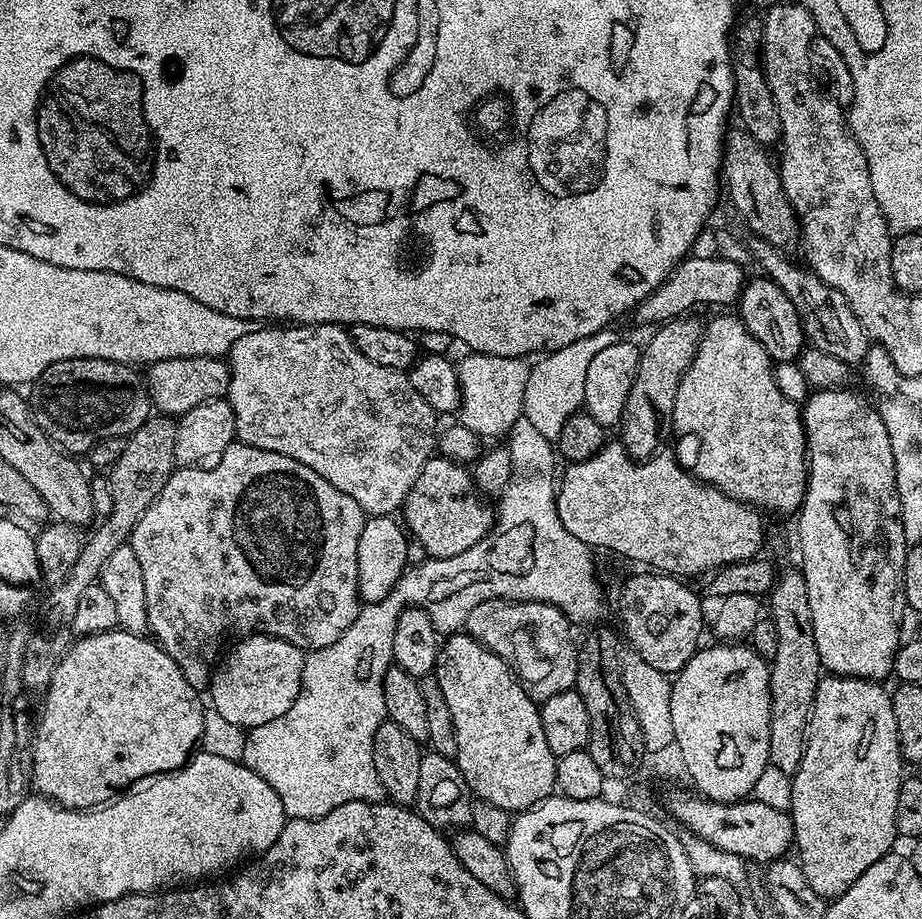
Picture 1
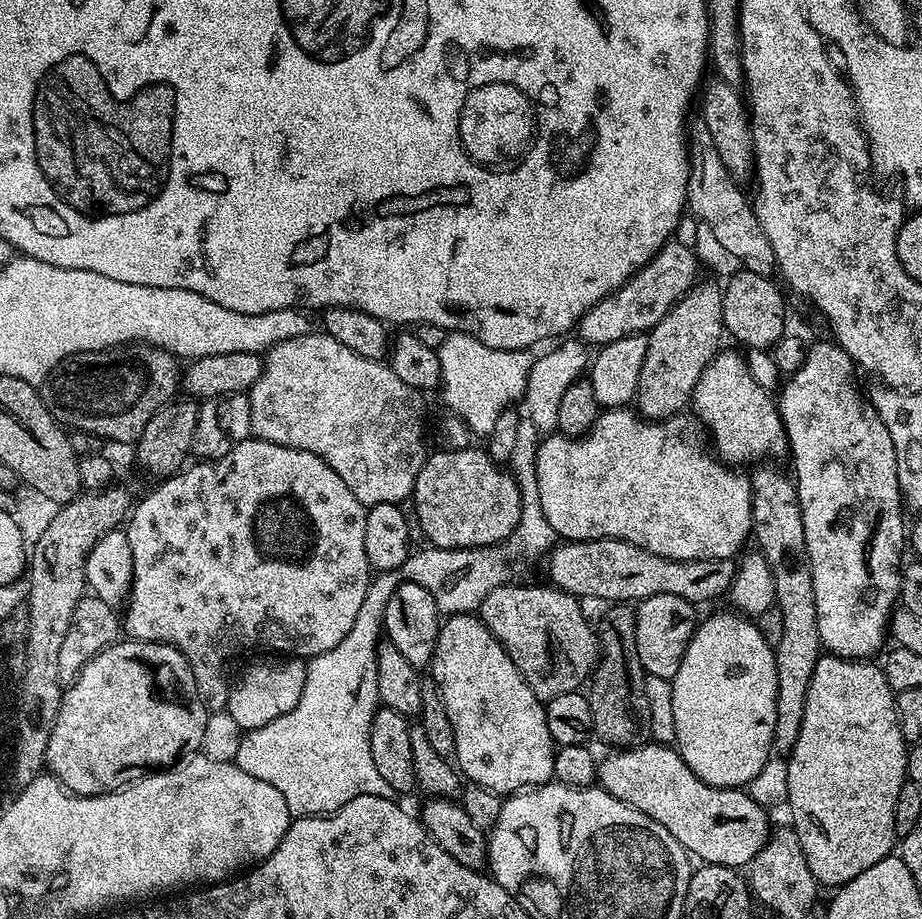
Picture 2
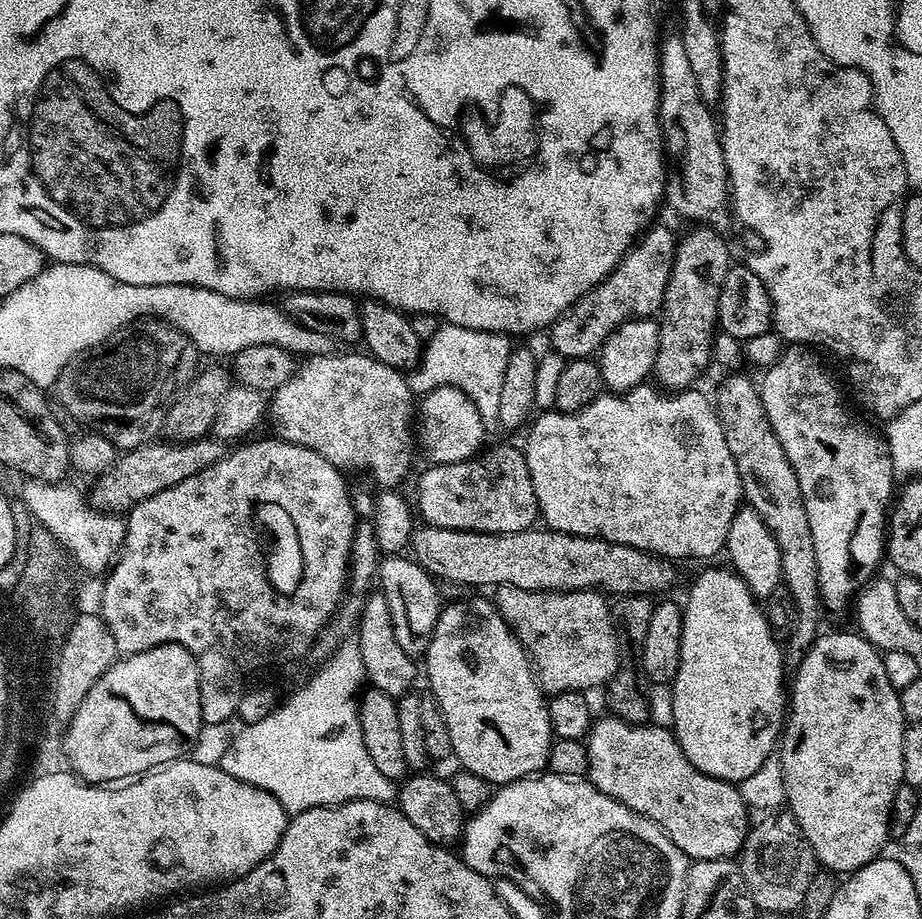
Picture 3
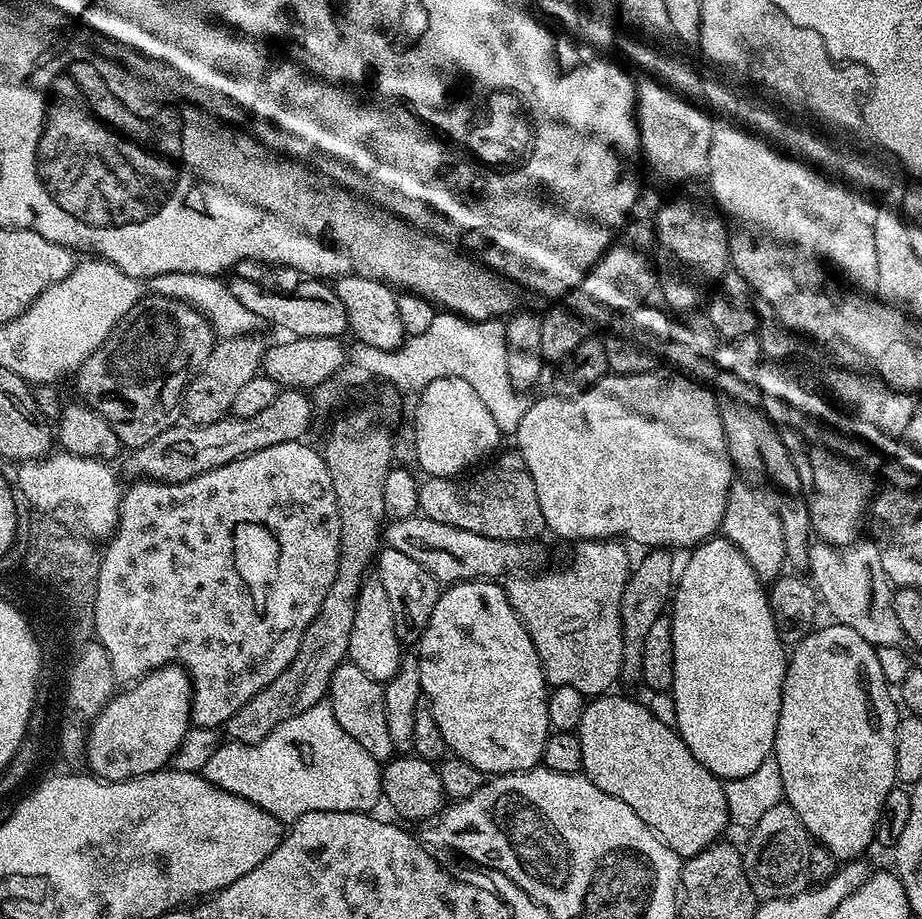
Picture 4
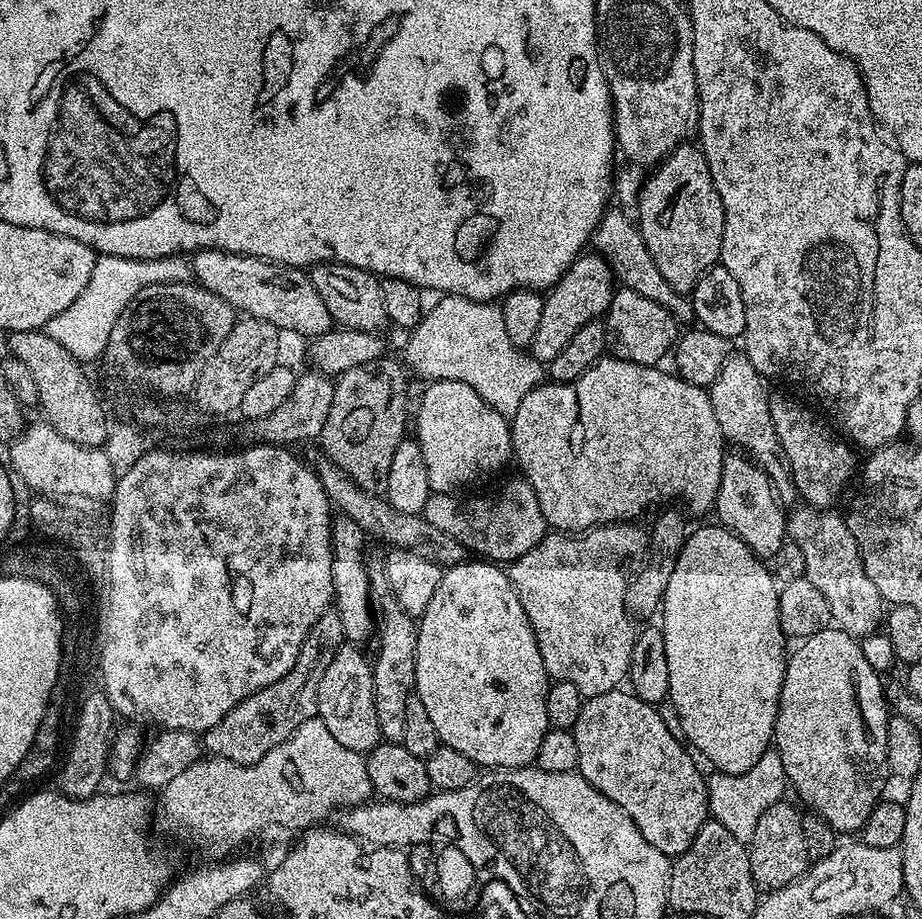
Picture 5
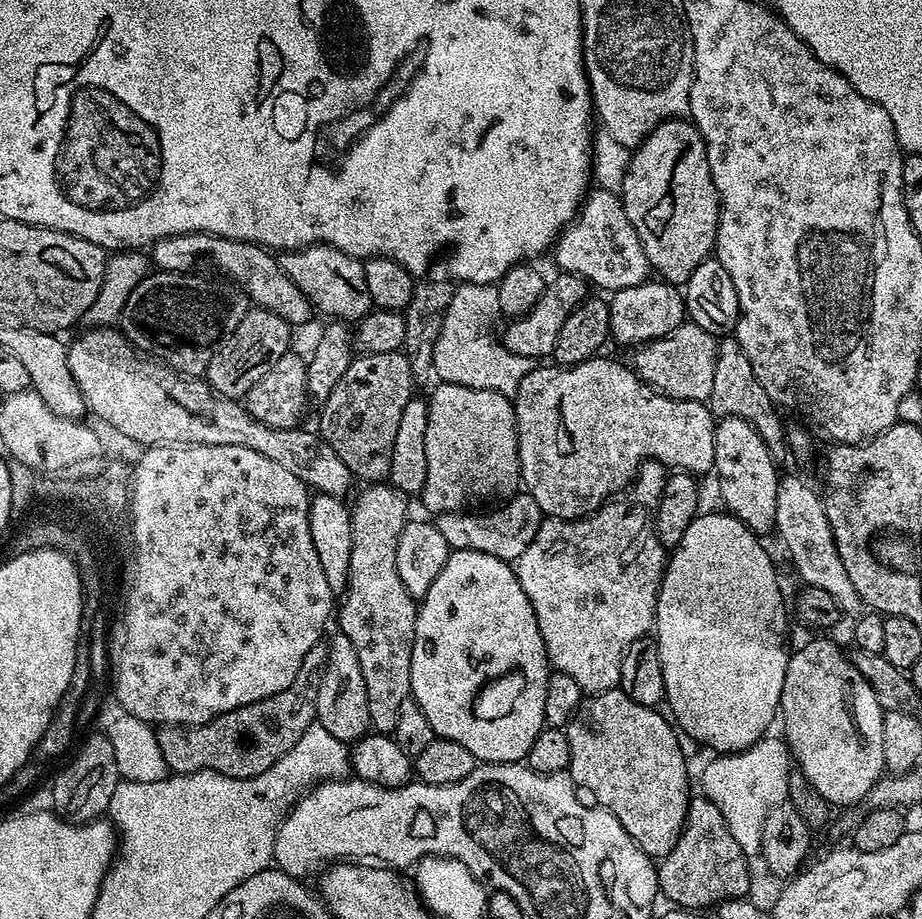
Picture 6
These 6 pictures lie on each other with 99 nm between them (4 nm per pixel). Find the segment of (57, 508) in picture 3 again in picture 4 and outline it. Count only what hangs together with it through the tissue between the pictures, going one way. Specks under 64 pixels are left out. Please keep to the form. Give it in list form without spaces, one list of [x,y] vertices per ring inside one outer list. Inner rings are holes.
[[[56,450],[39,460],[21,463],[17,468],[20,469],[16,472],[16,480],[14,476],[14,484],[19,495],[25,501],[35,501],[36,504],[45,504],[46,506],[61,506],[68,515],[73,515],[78,527],[88,529],[96,535],[105,533],[111,537],[112,533],[115,532],[120,521],[122,484],[116,481],[115,474],[108,469],[111,467],[105,461],[94,458],[78,458],[69,452]]]

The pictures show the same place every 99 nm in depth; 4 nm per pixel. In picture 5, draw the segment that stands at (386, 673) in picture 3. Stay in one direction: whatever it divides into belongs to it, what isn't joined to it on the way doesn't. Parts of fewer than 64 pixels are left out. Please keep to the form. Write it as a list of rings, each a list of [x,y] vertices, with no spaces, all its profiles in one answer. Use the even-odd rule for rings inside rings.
[[[337,515],[332,522],[332,599],[334,610],[342,618],[347,643],[364,646],[374,636],[374,613],[368,581],[368,564],[364,560],[366,537],[362,526],[348,516]]]

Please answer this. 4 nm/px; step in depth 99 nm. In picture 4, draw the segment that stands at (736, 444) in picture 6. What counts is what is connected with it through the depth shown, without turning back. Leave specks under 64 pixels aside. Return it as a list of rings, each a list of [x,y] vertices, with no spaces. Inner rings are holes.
[[[734,482],[730,486],[730,494],[726,502],[726,514],[722,514],[720,532],[723,539],[729,540],[750,562],[750,570],[761,582],[771,582],[785,571],[786,542],[782,538],[782,522],[778,522],[778,514],[753,485]]]

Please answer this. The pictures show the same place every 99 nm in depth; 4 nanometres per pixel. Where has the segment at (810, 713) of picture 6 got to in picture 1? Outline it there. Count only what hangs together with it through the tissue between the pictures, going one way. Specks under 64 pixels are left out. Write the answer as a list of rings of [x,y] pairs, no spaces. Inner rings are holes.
[[[825,675],[816,688],[816,701],[812,703],[812,713],[808,716],[808,741],[802,754],[800,768],[792,776],[792,806],[790,815],[792,818],[792,830],[794,833],[795,851],[800,851],[798,863],[802,874],[806,874],[806,882],[826,902],[837,900],[874,862],[893,851],[895,840],[898,840],[896,823],[894,822],[894,809],[898,807],[898,790],[900,782],[906,775],[906,764],[900,754],[900,743],[898,742],[898,722],[894,722],[894,710],[892,709],[892,698],[889,689],[883,683],[874,680],[863,680],[857,676],[833,676]]]

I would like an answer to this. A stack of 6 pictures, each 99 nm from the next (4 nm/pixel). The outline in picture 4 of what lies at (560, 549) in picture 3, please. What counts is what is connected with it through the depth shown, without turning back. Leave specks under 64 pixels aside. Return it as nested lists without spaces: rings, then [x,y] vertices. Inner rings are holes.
[[[423,514],[407,516],[398,520],[389,519],[382,529],[382,540],[387,547],[399,550],[401,554],[410,554],[410,558],[414,558],[414,562],[418,562],[418,566],[422,566],[422,570],[429,572],[444,586],[461,584],[463,580],[477,578],[504,578],[509,575],[510,570],[536,570],[541,567],[539,564],[544,560],[544,552],[539,548],[539,543],[486,538],[482,534],[474,534],[470,530],[458,530],[458,526],[446,526],[446,522],[434,522]]]

